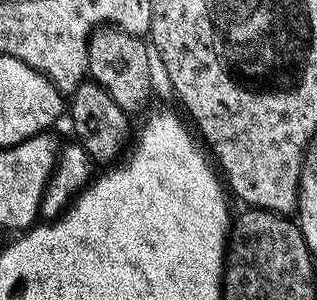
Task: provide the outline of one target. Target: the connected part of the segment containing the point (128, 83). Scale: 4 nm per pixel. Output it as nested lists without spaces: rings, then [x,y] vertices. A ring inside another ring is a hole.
[[[104,25],[91,32],[91,39],[87,43],[87,73],[96,83],[103,86],[105,93],[109,93],[109,97],[113,97],[113,101],[117,101],[117,105],[121,105],[123,111],[134,113],[141,110],[146,105],[147,98],[152,98],[153,95],[149,77],[151,54],[148,44],[140,36],[120,31],[118,27]]]

